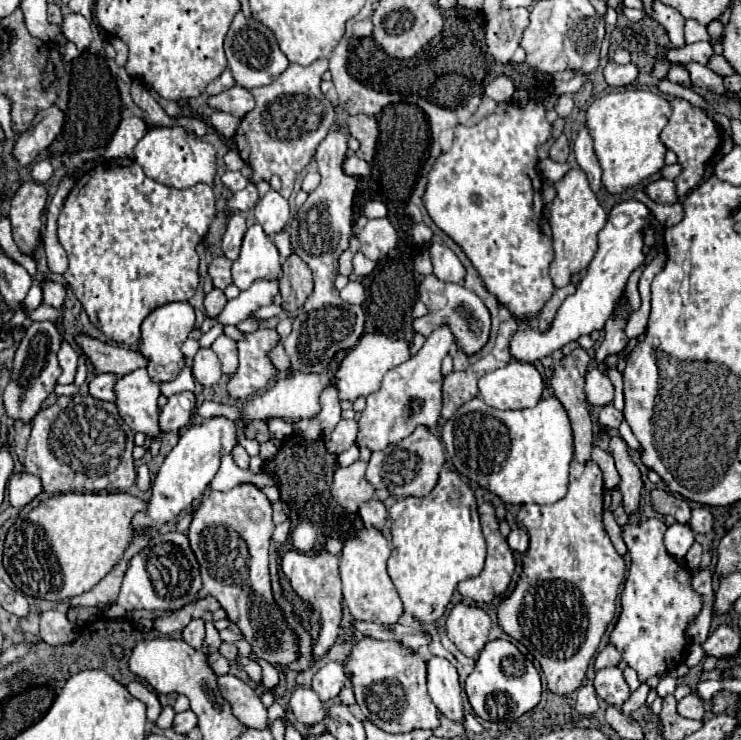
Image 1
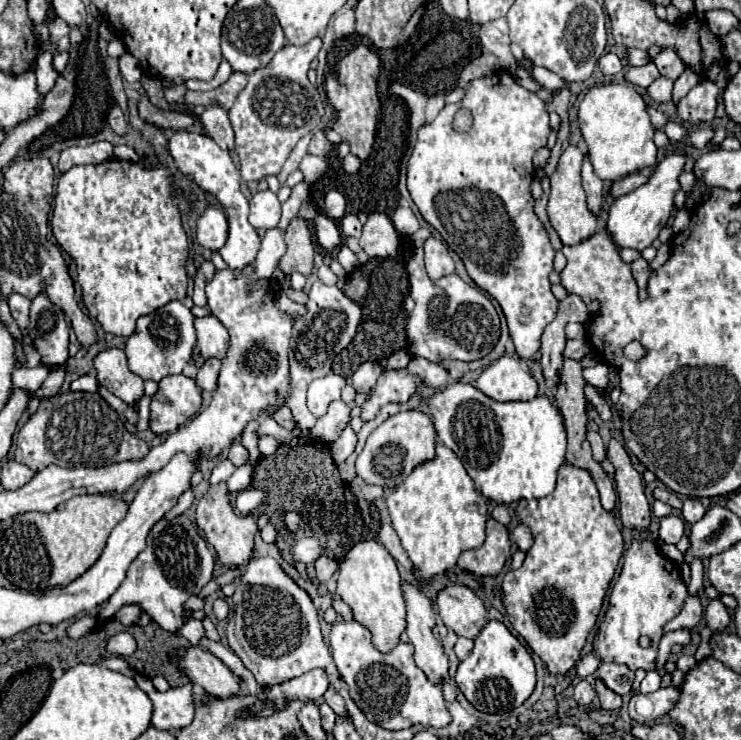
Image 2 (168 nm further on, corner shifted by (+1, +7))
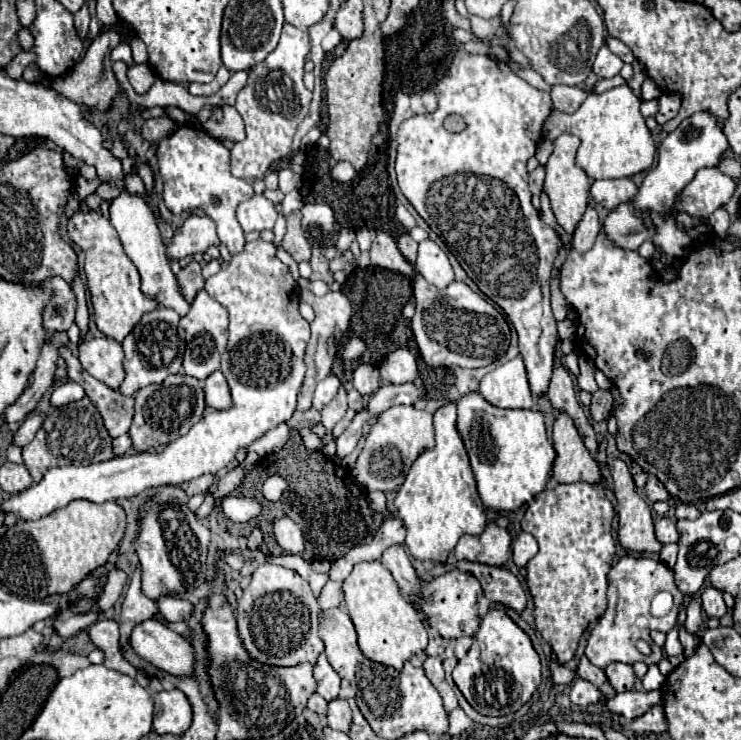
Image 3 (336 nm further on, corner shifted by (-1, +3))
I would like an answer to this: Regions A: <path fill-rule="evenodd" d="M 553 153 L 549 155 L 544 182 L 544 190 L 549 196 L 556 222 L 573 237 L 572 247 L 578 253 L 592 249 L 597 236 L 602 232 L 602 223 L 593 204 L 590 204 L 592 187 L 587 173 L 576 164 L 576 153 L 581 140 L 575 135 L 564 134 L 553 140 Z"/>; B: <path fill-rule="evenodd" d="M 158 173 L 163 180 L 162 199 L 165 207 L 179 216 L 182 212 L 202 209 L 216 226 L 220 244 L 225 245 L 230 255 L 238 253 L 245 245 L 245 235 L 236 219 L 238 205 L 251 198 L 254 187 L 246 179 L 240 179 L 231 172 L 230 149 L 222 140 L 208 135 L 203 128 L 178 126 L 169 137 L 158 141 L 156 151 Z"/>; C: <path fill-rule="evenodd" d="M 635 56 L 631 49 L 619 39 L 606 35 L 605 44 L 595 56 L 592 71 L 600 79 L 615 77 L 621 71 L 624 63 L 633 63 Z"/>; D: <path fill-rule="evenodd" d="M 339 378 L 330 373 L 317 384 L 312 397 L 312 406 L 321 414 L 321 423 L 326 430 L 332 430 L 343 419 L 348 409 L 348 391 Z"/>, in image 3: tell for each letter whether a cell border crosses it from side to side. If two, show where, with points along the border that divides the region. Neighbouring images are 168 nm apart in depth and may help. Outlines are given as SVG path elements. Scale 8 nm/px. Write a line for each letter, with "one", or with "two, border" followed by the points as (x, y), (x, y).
A: two, border (590, 204), (574, 227), (572, 235)
B: one
C: two, border (603, 44), (613, 53), (623, 63)
D: two, border (342, 384), (337, 389), (336, 395), (320, 412)

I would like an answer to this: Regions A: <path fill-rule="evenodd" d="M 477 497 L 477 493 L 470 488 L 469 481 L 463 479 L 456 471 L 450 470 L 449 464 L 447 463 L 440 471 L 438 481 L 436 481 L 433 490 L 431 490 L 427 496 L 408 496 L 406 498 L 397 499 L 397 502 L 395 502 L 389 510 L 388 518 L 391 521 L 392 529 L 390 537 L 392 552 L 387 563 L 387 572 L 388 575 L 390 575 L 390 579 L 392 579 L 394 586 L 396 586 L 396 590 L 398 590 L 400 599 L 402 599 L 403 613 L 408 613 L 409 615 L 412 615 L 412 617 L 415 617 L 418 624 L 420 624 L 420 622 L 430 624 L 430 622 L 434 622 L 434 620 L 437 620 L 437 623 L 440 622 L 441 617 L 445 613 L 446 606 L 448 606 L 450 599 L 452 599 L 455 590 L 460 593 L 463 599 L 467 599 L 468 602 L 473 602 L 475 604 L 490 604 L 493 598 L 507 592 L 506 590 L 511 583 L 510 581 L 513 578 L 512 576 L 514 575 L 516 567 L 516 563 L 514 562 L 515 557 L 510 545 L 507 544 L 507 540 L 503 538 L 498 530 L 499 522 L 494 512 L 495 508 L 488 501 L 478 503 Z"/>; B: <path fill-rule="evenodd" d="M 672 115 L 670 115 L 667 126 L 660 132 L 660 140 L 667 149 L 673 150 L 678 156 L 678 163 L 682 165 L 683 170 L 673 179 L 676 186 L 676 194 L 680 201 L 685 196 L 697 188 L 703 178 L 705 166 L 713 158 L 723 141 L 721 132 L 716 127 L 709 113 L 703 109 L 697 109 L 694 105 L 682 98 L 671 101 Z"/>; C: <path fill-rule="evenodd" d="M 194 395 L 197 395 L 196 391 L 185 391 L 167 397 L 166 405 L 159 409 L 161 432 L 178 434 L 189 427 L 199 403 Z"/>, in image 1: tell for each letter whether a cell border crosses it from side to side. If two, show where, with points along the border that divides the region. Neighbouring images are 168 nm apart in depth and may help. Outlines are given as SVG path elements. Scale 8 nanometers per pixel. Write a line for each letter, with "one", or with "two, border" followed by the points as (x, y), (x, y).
A: two, border (478, 503), (477, 513), (486, 547), (484, 563), (475, 576), (462, 579), (457, 589)
B: one
C: one

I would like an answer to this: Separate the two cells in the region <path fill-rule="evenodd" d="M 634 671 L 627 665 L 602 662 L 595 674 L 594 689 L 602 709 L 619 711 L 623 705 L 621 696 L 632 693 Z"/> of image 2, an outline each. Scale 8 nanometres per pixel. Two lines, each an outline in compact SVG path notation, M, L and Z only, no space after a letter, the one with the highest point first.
M602 662L596 671L595 677L605 683L608 689L625 696L632 693L632 684L634 681L634 671L631 671L627 665L614 662Z
M595 677L593 684L600 702L600 708L606 709L607 711L619 711L621 709L623 700L620 695L608 689L605 683L600 681L597 677Z

